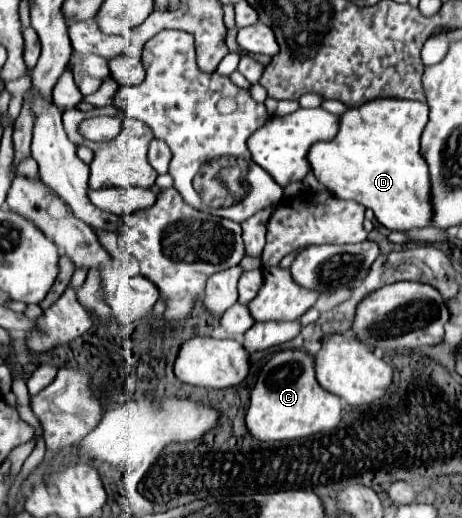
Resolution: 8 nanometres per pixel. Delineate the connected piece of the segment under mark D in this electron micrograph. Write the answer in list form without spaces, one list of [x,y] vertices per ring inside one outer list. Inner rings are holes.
[[[378,98],[366,102],[366,106],[350,108],[340,116],[340,130],[334,140],[318,142],[308,152],[308,162],[314,176],[338,198],[356,200],[358,204],[370,208],[376,220],[398,232],[408,232],[414,228],[426,228],[432,224],[432,186],[428,164],[420,154],[420,130],[428,120],[428,106],[416,100],[396,100]]]

